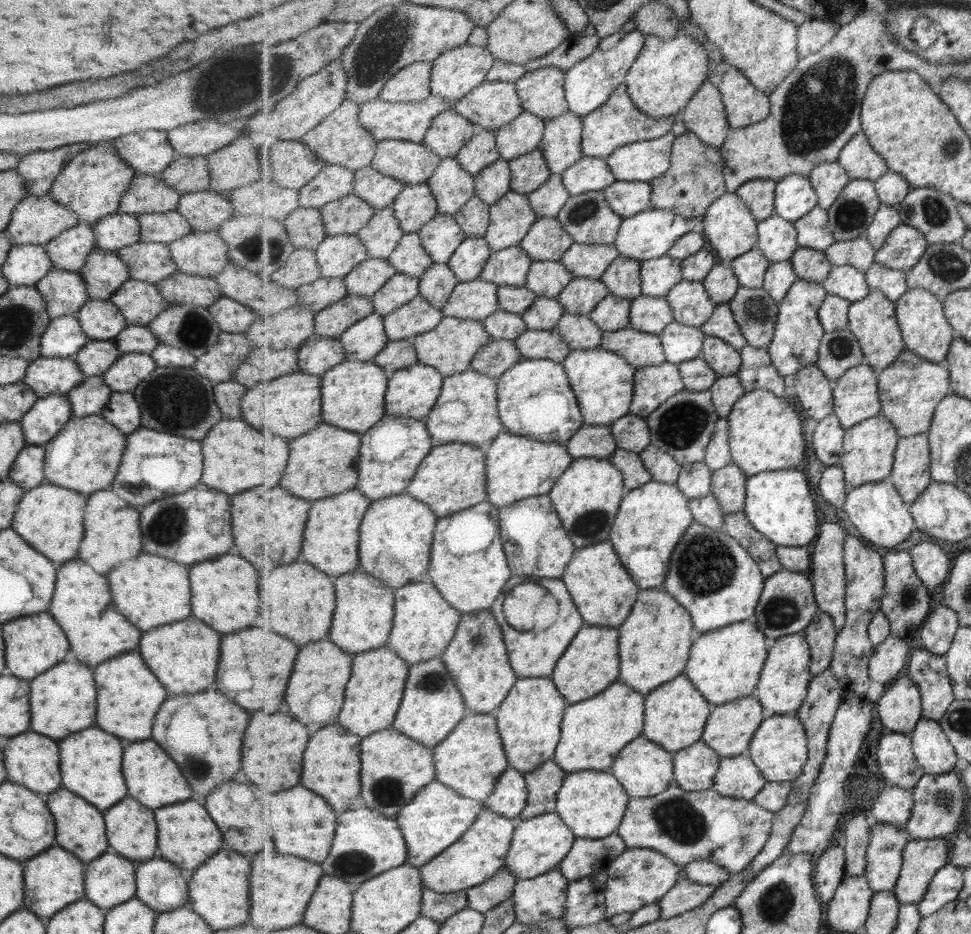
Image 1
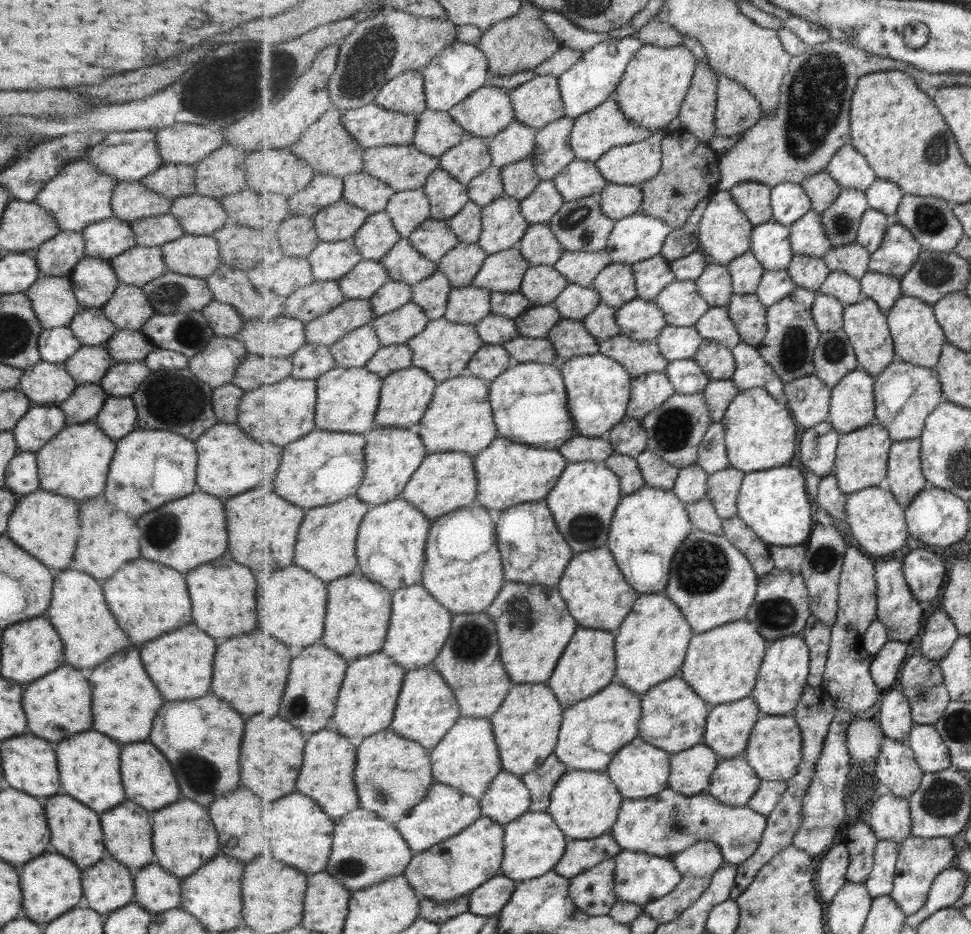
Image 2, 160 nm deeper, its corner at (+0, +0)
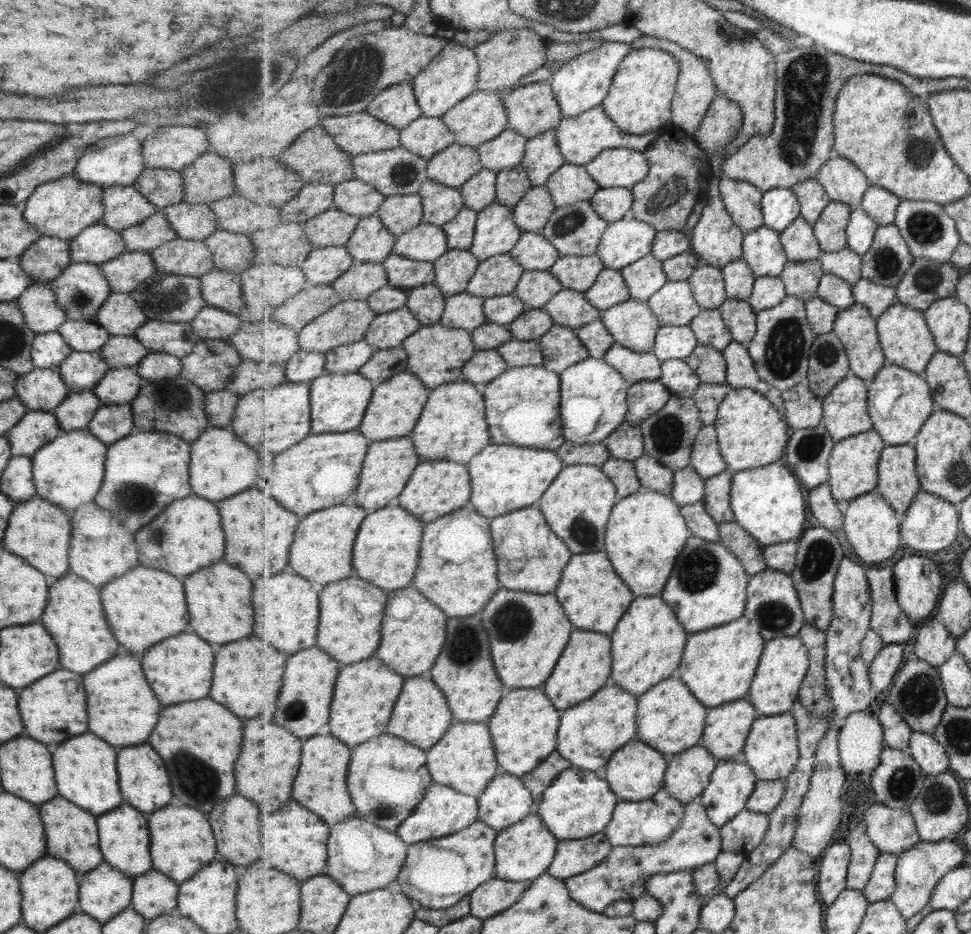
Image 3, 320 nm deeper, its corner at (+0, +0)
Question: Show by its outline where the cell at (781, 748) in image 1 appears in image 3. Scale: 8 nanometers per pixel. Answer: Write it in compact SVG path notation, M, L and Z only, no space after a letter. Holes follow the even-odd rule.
M782 713L780 715L762 715L756 719L750 730L746 746L741 759L751 768L758 778L768 781L785 780L794 772L800 758L798 745L798 723L794 715Z

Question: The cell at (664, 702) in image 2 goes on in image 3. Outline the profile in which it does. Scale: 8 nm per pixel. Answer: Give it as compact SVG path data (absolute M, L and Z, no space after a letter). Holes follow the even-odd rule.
M672 677L661 681L638 698L639 720L635 738L668 756L700 744L706 729L709 707L694 695L694 691L681 678Z

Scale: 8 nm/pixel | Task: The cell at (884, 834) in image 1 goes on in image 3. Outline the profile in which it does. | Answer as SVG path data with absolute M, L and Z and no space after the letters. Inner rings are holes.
M880 853L874 873L863 892L871 903L890 899L895 892L899 856Z

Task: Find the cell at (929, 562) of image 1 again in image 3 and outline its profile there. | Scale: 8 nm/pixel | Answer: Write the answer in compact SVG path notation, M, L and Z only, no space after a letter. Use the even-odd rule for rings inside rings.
M903 556L894 566L899 603L911 620L929 618L943 593L943 576L937 564L923 556Z

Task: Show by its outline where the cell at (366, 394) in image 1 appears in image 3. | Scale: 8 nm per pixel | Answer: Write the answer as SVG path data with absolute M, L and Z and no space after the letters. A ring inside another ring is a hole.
M327 372L309 385L311 387L312 432L315 434L359 429L376 389L374 382L361 373Z

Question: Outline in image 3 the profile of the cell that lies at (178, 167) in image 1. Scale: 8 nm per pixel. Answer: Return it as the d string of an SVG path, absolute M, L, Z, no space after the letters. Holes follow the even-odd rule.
M163 168L143 169L132 185L157 210L176 205L183 200L183 181L180 171Z

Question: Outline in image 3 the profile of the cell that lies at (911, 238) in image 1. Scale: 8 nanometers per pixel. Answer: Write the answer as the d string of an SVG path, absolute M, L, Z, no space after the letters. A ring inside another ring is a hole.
M893 223L887 226L880 226L874 238L874 245L867 254L862 255L863 268L862 278L870 279L883 286L897 286L906 276L906 272L914 264L916 257L911 254L910 246L906 238L903 238L902 231Z

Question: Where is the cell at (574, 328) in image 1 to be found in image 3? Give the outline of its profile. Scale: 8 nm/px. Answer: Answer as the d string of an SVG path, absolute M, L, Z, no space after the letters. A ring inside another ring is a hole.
M555 323L551 330L539 339L546 357L545 367L561 375L570 366L590 358L590 350L587 350L585 343L579 338L578 331Z

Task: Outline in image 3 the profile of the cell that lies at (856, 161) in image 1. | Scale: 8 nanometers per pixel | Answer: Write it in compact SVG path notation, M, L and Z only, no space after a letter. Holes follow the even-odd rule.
M836 153L822 166L816 180L823 184L831 201L846 202L853 209L861 208L871 186L871 180L854 162Z

